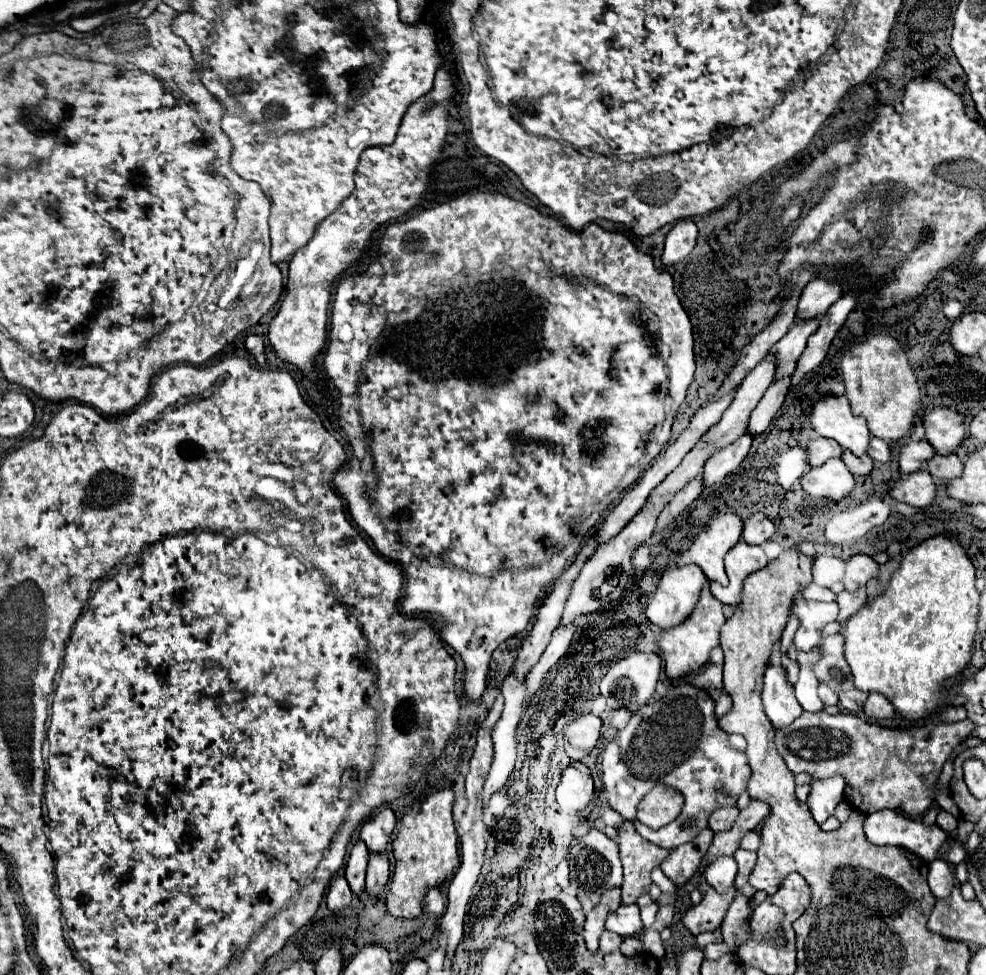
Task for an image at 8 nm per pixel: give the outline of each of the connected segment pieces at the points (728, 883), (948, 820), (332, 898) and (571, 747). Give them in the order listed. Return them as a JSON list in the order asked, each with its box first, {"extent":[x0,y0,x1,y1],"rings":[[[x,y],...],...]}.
[{"extent":[705,856,737,894],"rings":[[[721,856],[717,860],[713,860],[707,870],[705,870],[705,878],[707,882],[719,892],[723,894],[727,888],[733,886],[737,874],[737,862],[731,856]]]},{"extent":[935,812,957,834],"rings":[[[939,812],[939,816],[937,816],[937,822],[935,822],[939,828],[943,828],[947,834],[951,834],[951,832],[955,832],[957,830],[957,818],[955,816],[951,816],[949,812]]]},{"extent":[327,874,353,912],"rings":[[[339,874],[339,876],[333,880],[333,884],[331,884],[329,892],[327,892],[327,906],[329,906],[333,912],[341,912],[343,908],[347,908],[347,906],[351,904],[351,900],[353,900],[351,888],[349,888],[345,876]]]},{"extent":[565,714,601,762],"rings":[[[583,714],[565,728],[565,752],[571,760],[583,762],[601,734],[601,718]]]}]

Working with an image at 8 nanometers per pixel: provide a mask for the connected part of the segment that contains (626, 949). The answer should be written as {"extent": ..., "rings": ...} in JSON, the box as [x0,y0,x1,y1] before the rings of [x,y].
{"extent":[621,936,643,956],"rings":[[[637,936],[625,938],[623,944],[621,944],[621,952],[623,952],[625,956],[635,956],[635,954],[643,952],[643,942],[641,942]]]}

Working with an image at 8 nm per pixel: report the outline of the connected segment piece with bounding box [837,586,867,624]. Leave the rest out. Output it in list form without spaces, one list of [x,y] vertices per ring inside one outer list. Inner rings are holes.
[[[861,586],[857,592],[841,592],[837,596],[837,604],[839,604],[839,616],[837,616],[837,622],[845,622],[849,620],[849,616],[853,616],[863,604],[867,602],[867,592],[865,588]]]

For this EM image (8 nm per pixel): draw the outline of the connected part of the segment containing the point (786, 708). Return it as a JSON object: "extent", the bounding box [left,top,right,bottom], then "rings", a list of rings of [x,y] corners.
{"extent":[763,666,803,728],"rings":[[[781,666],[767,668],[763,686],[763,706],[767,718],[775,728],[783,728],[801,716],[803,708],[795,698],[793,686],[787,682],[785,668]]]}

